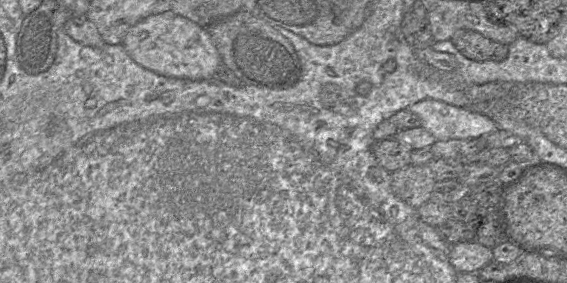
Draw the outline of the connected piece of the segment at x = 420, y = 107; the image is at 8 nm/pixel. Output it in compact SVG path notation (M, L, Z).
M422 100L411 105L406 110L411 111L419 117L421 127L431 133L436 141L476 139L498 130L496 123L489 117L473 112L470 109L456 107L442 101Z

